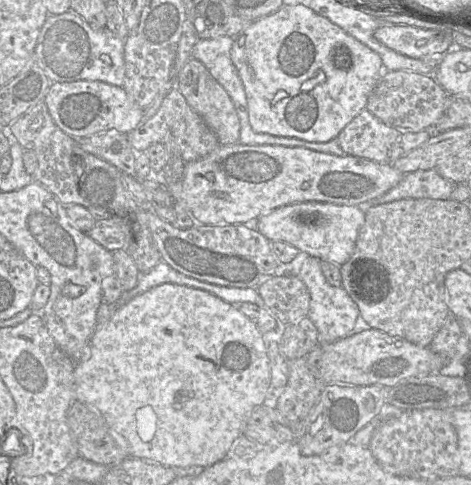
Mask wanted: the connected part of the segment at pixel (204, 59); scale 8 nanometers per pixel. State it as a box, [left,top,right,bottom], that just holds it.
[192,36,345,156]

